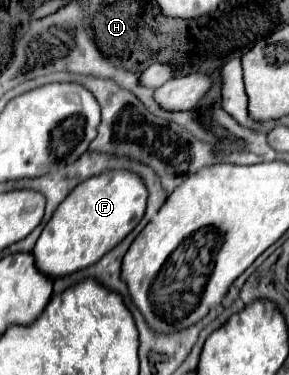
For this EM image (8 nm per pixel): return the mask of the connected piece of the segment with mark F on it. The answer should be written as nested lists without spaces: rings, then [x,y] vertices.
[[[105,170],[103,174],[77,184],[45,224],[33,248],[35,264],[51,278],[95,264],[139,224],[145,214],[145,202],[147,186],[141,176],[129,170]]]

